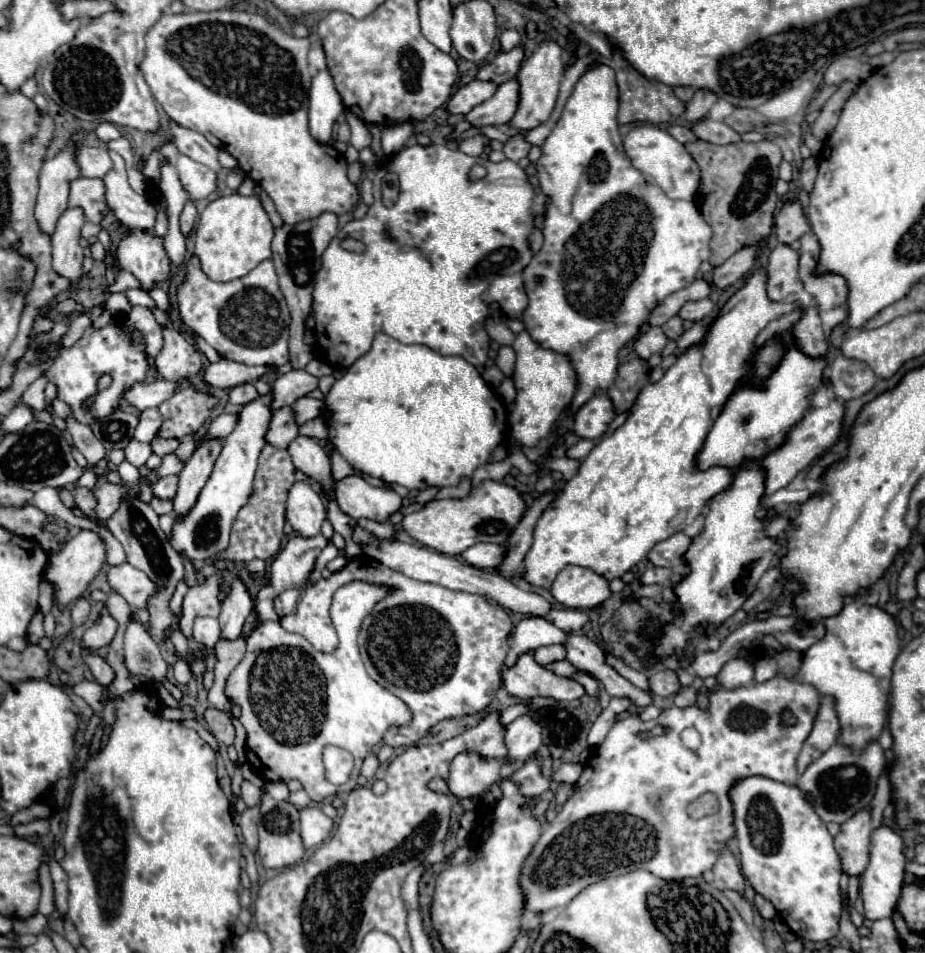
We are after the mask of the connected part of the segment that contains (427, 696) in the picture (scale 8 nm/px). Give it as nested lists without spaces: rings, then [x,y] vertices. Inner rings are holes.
[[[367,554],[349,562],[345,556],[337,556],[327,568],[339,572],[307,588],[295,614],[279,618],[279,624],[287,632],[305,636],[315,650],[333,652],[338,637],[331,624],[329,606],[337,588],[353,580],[391,588],[391,594],[379,600],[373,612],[365,618],[365,668],[379,686],[401,698],[415,718],[407,726],[387,730],[387,744],[403,748],[413,746],[437,722],[477,714],[487,708],[495,692],[501,688],[501,664],[507,656],[509,634],[513,630],[511,618],[501,606],[489,604],[481,594],[455,592],[439,584],[407,578],[373,558],[367,558]],[[397,734],[403,734],[405,738],[397,738]]]

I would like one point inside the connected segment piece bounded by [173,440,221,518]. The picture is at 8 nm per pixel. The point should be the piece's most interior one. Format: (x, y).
(192, 479)

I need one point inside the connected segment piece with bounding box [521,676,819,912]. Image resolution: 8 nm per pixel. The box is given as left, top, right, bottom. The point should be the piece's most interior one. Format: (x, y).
(653, 781)

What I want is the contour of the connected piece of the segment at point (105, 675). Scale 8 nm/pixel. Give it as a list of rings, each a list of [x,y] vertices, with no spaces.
[[[83,648],[81,652],[83,652],[83,660],[85,660],[85,664],[89,666],[89,670],[93,672],[95,680],[97,680],[99,684],[103,684],[103,686],[109,686],[109,684],[113,682],[113,678],[115,678],[115,672],[111,670],[111,666],[109,666],[101,656],[97,656],[93,650]]]

